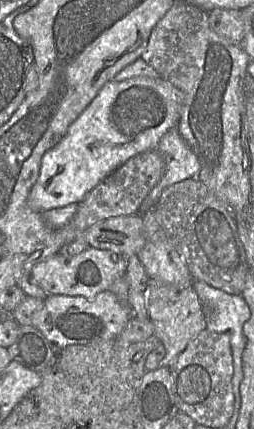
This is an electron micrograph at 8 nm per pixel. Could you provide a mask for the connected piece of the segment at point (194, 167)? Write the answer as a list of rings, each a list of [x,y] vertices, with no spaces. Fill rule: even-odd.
[[[178,124],[162,136],[157,150],[165,162],[163,176],[142,202],[139,214],[154,209],[165,188],[186,179],[197,179],[199,175],[199,160],[180,135]]]

